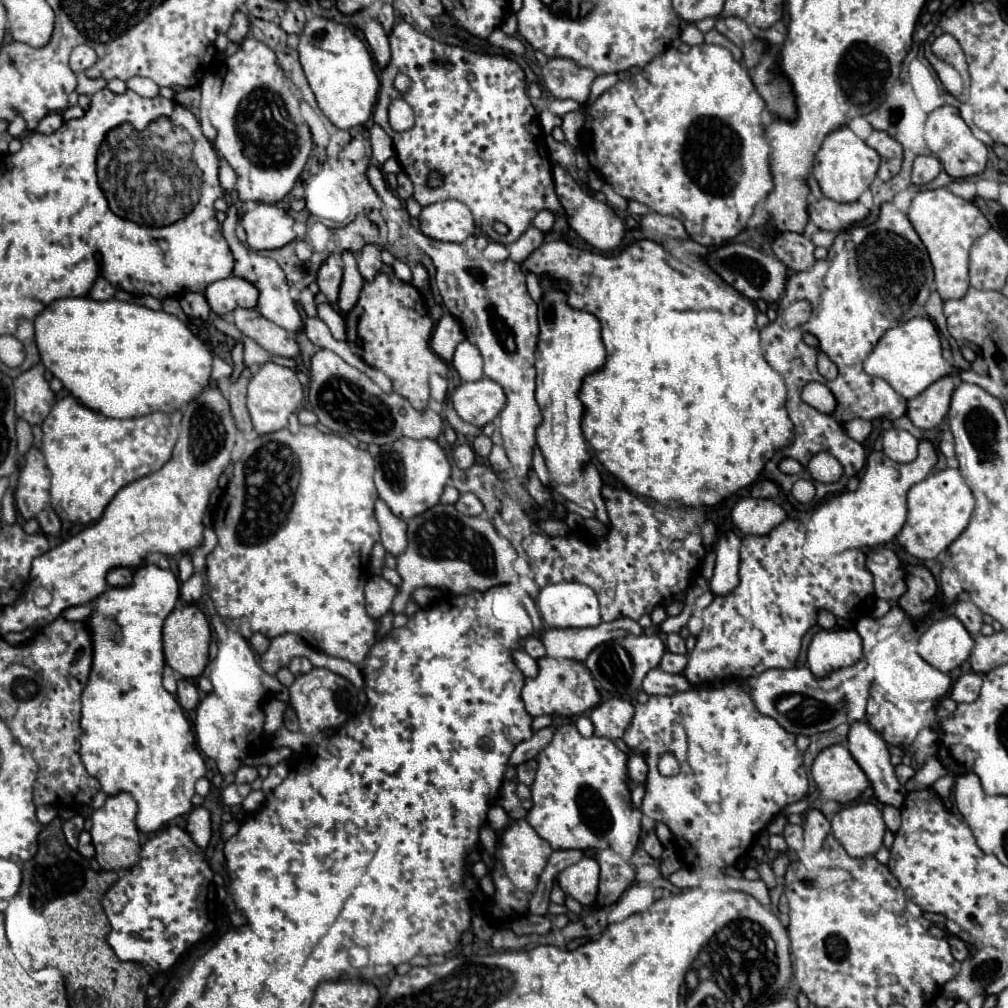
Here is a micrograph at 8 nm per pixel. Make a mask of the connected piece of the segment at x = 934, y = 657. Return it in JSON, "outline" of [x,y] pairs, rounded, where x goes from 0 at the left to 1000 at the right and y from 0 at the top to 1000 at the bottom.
{"outline":[[[948,611],[927,617],[911,637],[911,649],[931,665],[942,667],[960,655],[966,635]]]}

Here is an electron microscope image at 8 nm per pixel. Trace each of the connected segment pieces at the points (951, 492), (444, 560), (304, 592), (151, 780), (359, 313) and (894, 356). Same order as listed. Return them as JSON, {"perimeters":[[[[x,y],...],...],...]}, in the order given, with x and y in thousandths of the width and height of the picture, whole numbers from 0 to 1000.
{"perimeters":[[[[933,466],[927,472],[907,480],[901,488],[901,516],[889,532],[895,544],[911,556],[927,556],[937,548],[960,522],[966,508],[966,492],[952,466]]],[[[435,500],[405,516],[405,544],[393,554],[399,585],[389,597],[389,609],[399,609],[407,589],[417,581],[438,583],[448,589],[466,589],[508,579],[514,573],[508,563],[512,554],[514,550],[508,540],[492,528],[484,514],[462,512],[446,500]]],[[[298,423],[294,431],[288,427],[274,427],[262,433],[256,433],[254,437],[244,438],[242,450],[238,456],[232,460],[232,470],[230,476],[224,482],[224,490],[218,496],[218,502],[212,508],[212,526],[216,530],[216,540],[214,544],[206,550],[204,562],[206,562],[206,583],[208,583],[208,593],[212,597],[212,603],[216,611],[222,615],[224,623],[230,627],[240,629],[242,633],[248,633],[252,627],[260,627],[266,633],[274,633],[276,629],[298,629],[302,635],[312,643],[317,645],[325,651],[341,653],[349,659],[359,659],[365,645],[371,641],[373,633],[373,623],[375,617],[365,613],[363,603],[361,603],[361,579],[363,579],[363,567],[359,563],[359,552],[367,552],[369,542],[377,536],[377,522],[371,512],[371,498],[375,496],[375,488],[371,484],[371,454],[365,446],[357,446],[349,442],[343,435],[335,431],[321,431],[313,423]]],[[[143,560],[133,565],[129,581],[109,581],[103,589],[91,595],[91,609],[85,613],[93,649],[91,667],[81,687],[79,752],[87,768],[101,778],[101,784],[107,790],[117,786],[129,786],[133,790],[137,796],[135,819],[143,827],[151,827],[171,812],[188,806],[192,776],[204,768],[204,757],[194,740],[190,720],[174,690],[167,688],[161,681],[161,621],[165,611],[173,605],[178,591],[178,575],[171,565]]],[[[383,270],[373,272],[371,278],[361,280],[357,296],[349,308],[353,317],[353,335],[357,339],[357,355],[369,365],[379,367],[391,381],[391,389],[403,395],[413,407],[421,407],[427,397],[425,373],[444,373],[444,361],[429,351],[425,343],[425,329],[431,327],[431,317],[425,312],[421,294],[405,280],[391,280]]],[[[905,315],[889,325],[877,329],[873,339],[857,357],[857,369],[863,373],[877,375],[893,393],[907,395],[919,387],[925,379],[938,371],[946,371],[946,365],[935,353],[933,331],[923,315]]]]}

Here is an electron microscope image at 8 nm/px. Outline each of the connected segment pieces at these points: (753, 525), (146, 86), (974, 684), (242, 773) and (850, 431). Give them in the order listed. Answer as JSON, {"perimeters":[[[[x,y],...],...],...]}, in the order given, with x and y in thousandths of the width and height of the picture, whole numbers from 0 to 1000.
{"perimeters":[[[[734,494],[726,504],[726,518],[736,530],[762,530],[778,514],[780,508],[770,498],[758,494]]],[[[133,75],[133,77],[129,77],[125,83],[127,83],[129,89],[133,89],[133,91],[139,93],[139,95],[147,95],[147,97],[151,97],[151,95],[157,93],[157,85],[155,85],[149,77]]],[[[966,667],[956,669],[946,679],[942,692],[946,696],[950,696],[950,698],[952,696],[966,696],[970,692],[970,688],[972,688],[972,681],[974,681],[974,673],[970,669],[966,669]]],[[[240,760],[234,766],[234,778],[240,778],[240,776],[250,778],[254,772],[256,772],[256,762],[252,762],[252,760]]],[[[847,415],[841,419],[835,419],[835,427],[849,438],[856,439],[864,430],[865,421],[857,415]]]]}

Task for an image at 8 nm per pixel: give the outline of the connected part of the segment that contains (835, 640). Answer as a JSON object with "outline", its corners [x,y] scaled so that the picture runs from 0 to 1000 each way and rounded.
{"outline":[[[827,621],[813,625],[802,643],[802,663],[810,673],[837,661],[845,661],[855,653],[855,633],[847,623]]]}

